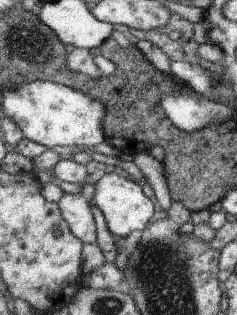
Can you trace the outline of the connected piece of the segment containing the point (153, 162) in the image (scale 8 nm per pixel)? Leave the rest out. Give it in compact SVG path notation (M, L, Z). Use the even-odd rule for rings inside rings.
M140 152L131 157L137 167L141 170L141 174L152 189L153 195L157 198L163 210L169 210L172 197L164 175L164 165L158 161L149 152Z

